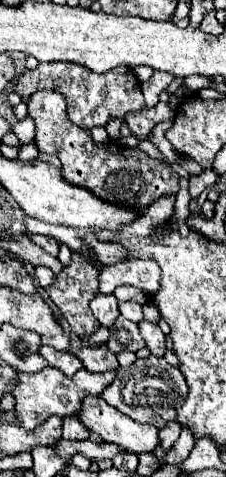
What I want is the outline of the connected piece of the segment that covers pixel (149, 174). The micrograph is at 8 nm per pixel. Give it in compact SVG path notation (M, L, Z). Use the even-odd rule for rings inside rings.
M39 90L31 94L27 106L29 106L29 116L37 124L35 144L39 152L55 154L61 160L63 164L61 172L67 182L83 186L107 202L117 202L137 208L147 208L159 196L179 192L177 172L173 172L159 160L149 158L145 152L137 148L125 148L115 140L95 142L91 138L91 130L75 126L67 118L67 104L63 94L55 90Z

